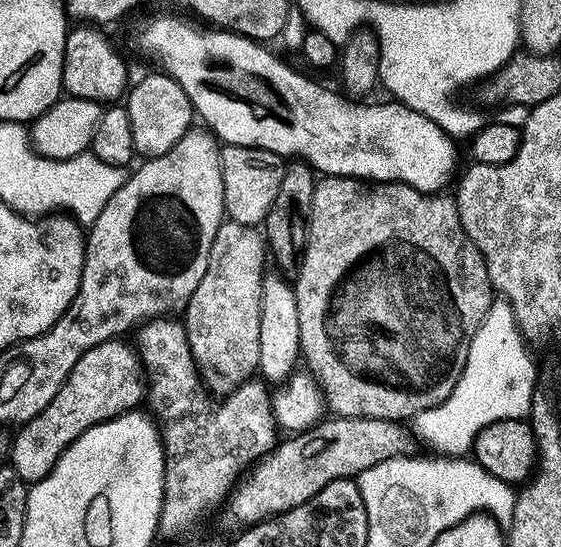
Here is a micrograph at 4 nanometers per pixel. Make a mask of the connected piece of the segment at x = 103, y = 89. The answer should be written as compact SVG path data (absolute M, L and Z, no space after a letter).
M79 24L68 29L63 57L63 94L66 97L115 104L128 93L127 62L102 32L95 24Z

